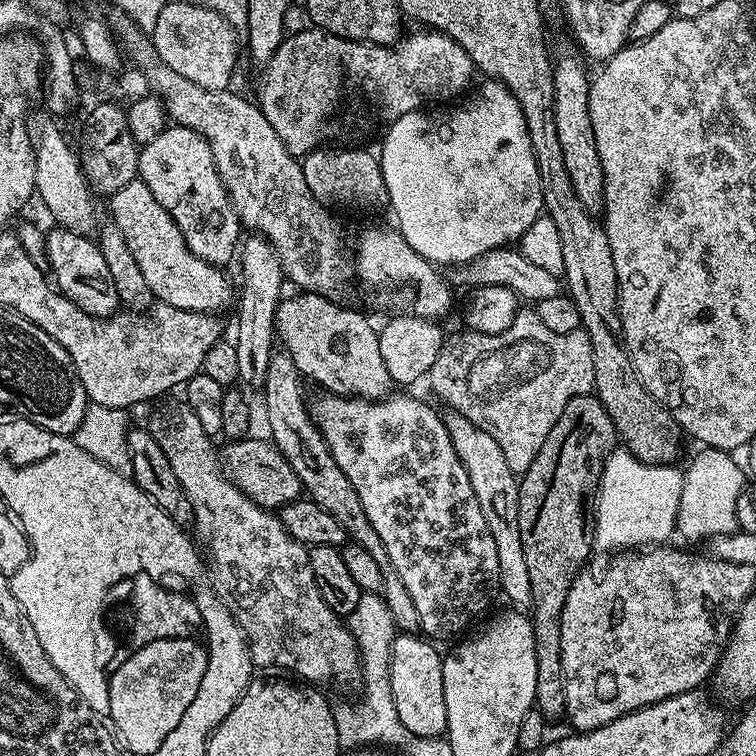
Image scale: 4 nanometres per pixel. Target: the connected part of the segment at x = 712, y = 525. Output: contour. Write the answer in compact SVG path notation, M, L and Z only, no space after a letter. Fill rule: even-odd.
M701 447L699 451L693 458L692 465L683 469L682 502L678 502L676 532L688 540L708 542L713 536L725 536L737 531L736 503L738 494L746 483L746 472L741 465L741 469L736 465L732 452L705 447Z

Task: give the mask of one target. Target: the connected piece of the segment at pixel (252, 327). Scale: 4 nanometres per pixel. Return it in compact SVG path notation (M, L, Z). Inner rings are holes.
M248 234L241 239L238 245L238 261L240 260L240 276L244 279L244 285L238 288L238 318L236 320L236 336L234 343L236 353L242 362L248 360L260 360L257 364L241 365L240 380L250 384L259 385L268 369L269 358L273 355L272 348L276 338L275 314L283 294L280 287L286 284L284 267L280 264L278 254L266 237L259 234Z

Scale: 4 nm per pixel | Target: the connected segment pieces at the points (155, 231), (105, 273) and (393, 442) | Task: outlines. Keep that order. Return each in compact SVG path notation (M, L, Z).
M140 179L126 182L122 190L118 190L110 198L112 212L110 218L122 230L122 238L126 238L126 246L130 246L130 254L134 254L142 275L146 277L146 286L150 286L153 297L161 304L178 306L191 312L219 313L219 308L233 299L234 288L228 285L224 277L223 267L206 262L192 253L182 238L182 232L170 218L170 214L150 194L150 186Z
M59 226L48 228L46 233L47 267L50 269L51 279L59 292L66 298L70 298L74 306L86 310L86 314L105 318L116 315L121 307L118 290L114 290L114 278L110 278L110 270L105 260L102 259L102 250L96 244L95 239Z
M320 394L316 401L311 401L310 411L322 438L326 438L326 446L330 446L330 454L334 454L334 462L338 462L342 474L350 478L350 486L358 493L374 534L382 538L392 563L391 571L402 578L402 586L406 586L414 610L418 610L419 631L441 642L467 633L498 596L498 554L482 506L474 498L466 466L462 466L454 442L450 442L443 415L416 396L396 395L389 394L383 400L362 400L359 396Z

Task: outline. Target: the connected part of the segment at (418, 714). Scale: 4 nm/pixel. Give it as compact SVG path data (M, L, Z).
M397 634L392 640L390 650L390 690L394 698L394 710L398 710L398 722L406 726L411 736L421 736L423 740L440 738L448 731L446 718L446 690L442 690L442 659L441 649L431 639L420 634Z

